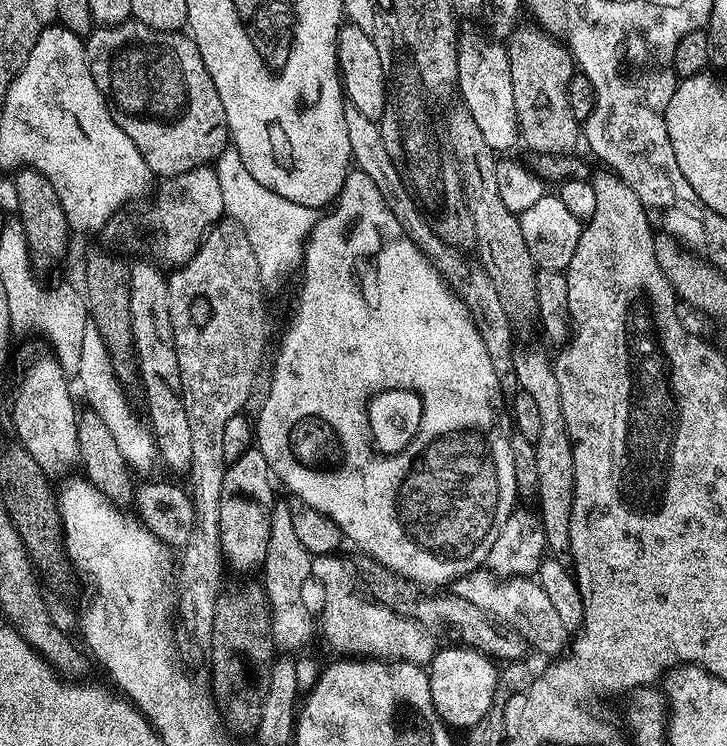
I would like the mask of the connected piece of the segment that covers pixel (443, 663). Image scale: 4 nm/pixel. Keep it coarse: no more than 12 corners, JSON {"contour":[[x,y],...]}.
{"contour":[[444,646],[426,668],[434,710],[467,730],[498,694],[498,668]]}

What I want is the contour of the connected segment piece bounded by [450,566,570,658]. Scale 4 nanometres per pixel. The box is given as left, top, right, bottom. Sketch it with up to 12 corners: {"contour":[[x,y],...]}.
{"contour":[[481,566],[450,592],[559,657],[570,634],[539,579]]}

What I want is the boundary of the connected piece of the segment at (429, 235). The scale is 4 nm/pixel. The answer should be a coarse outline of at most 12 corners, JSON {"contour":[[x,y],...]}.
{"contour":[[345,103],[355,167],[466,306],[501,386],[512,328],[479,263],[446,246],[402,186],[377,121]]}

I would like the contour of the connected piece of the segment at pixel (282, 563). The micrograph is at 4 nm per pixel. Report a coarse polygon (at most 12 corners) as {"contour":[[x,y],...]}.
{"contour":[[277,503],[262,565],[272,643],[296,654],[312,640],[304,601],[312,556]]}

